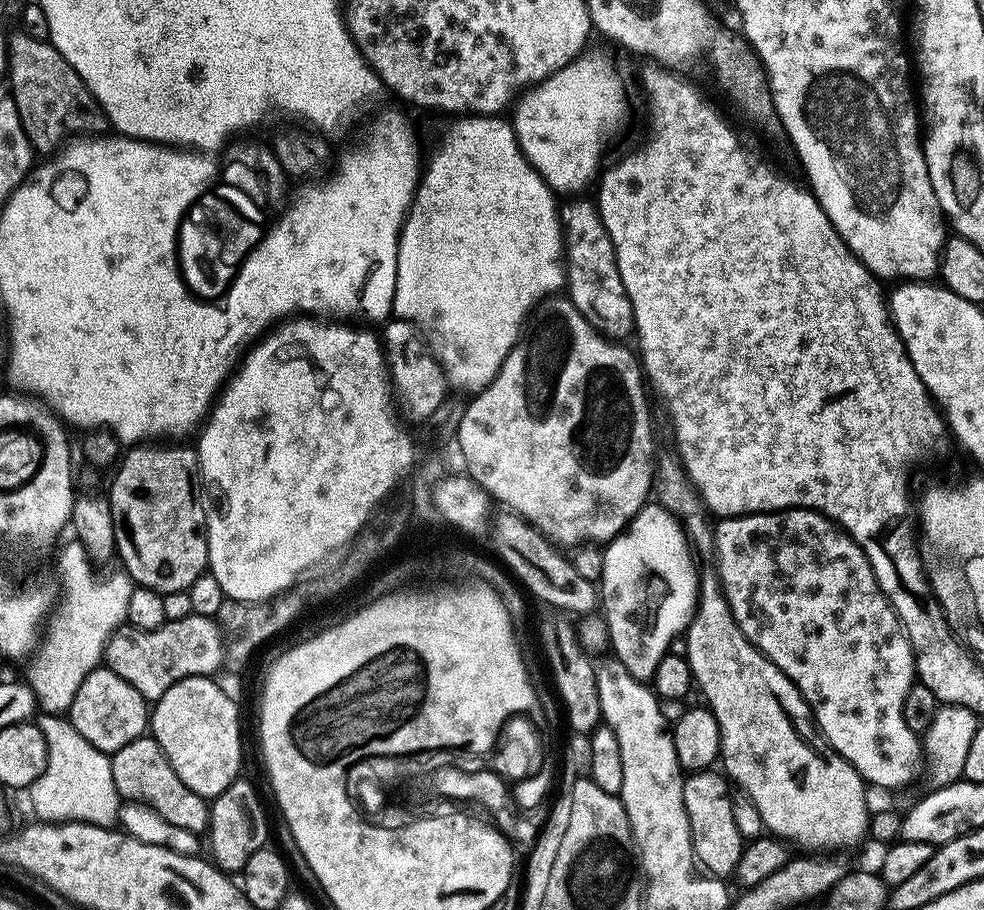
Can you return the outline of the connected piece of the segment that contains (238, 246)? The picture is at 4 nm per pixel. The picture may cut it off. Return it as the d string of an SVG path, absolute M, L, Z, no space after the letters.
M220 182L200 195L200 199L188 208L180 221L180 235L176 238L176 254L180 262L180 274L184 277L193 296L209 302L223 297L234 282L236 271L249 252L260 243L266 231L260 225L266 216L242 190Z

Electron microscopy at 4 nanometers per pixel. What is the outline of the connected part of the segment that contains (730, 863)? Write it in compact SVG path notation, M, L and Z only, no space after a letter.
M705 770L691 773L684 781L682 798L690 822L692 845L699 867L705 873L728 878L735 873L738 858L742 858L746 837L740 833L738 826L734 823L733 789L729 781L719 771L717 772Z

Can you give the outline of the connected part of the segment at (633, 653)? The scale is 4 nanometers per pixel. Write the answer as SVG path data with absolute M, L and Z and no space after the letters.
M649 502L624 531L605 545L602 553L603 568L598 590L602 612L604 608L606 616L604 626L608 629L609 645L615 659L624 664L636 680L651 681L657 672L658 663L669 653L672 640L687 631L696 612L700 570L697 570L694 562L696 556L691 541L672 510L659 502Z

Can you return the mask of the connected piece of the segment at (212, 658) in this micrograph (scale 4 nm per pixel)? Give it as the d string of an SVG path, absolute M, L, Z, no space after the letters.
M195 614L182 618L181 620L165 620L162 626L154 630L142 630L131 626L121 626L113 632L112 637L108 639L108 644L104 648L103 663L118 678L126 678L138 694L142 694L144 699L154 702L174 686L174 682L182 682L191 676L211 677L212 672L220 672L224 663L225 638L221 633L220 625L211 616L197 616Z

